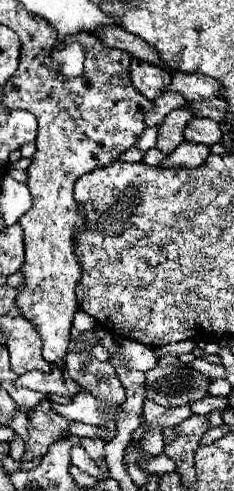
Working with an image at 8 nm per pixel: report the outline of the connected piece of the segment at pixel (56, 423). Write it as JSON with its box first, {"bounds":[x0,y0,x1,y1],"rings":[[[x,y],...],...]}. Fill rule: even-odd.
{"bounds":[23,400,67,462],"rings":[[[41,400],[33,412],[27,412],[27,432],[29,432],[29,442],[25,446],[23,460],[29,462],[35,456],[47,454],[47,448],[61,438],[61,432],[67,430],[67,420],[51,410],[49,400]]]}

